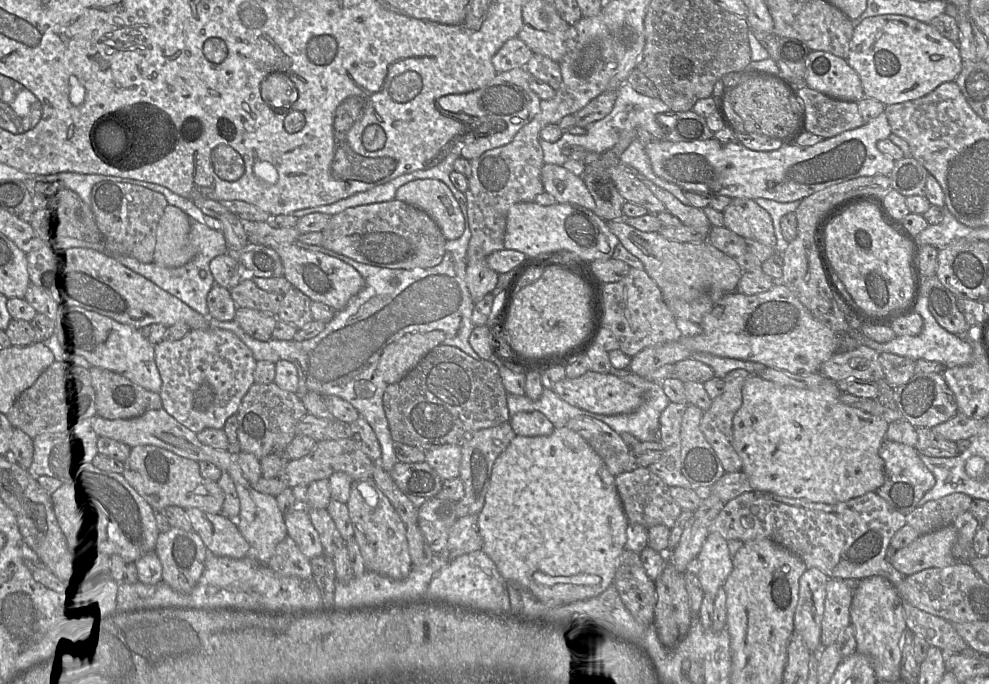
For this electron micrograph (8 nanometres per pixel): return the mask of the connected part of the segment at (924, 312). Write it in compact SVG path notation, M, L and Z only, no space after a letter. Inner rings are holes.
M922 295L917 303L916 313L921 315L924 321L922 332L916 336L897 336L888 342L877 342L862 333L861 329L853 330L850 328L847 333L855 338L860 345L870 347L879 353L890 352L911 358L914 361L919 359L936 360L943 363L945 367L962 366L972 362L972 345L962 340L957 334L948 332L938 323L928 308L926 297Z

